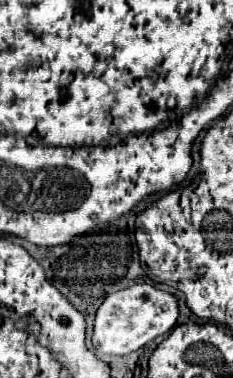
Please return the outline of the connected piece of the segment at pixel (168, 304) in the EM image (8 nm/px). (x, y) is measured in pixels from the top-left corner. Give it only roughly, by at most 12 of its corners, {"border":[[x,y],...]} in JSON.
{"border":[[136,283],[104,299],[92,345],[128,355],[176,325],[174,295]]}

